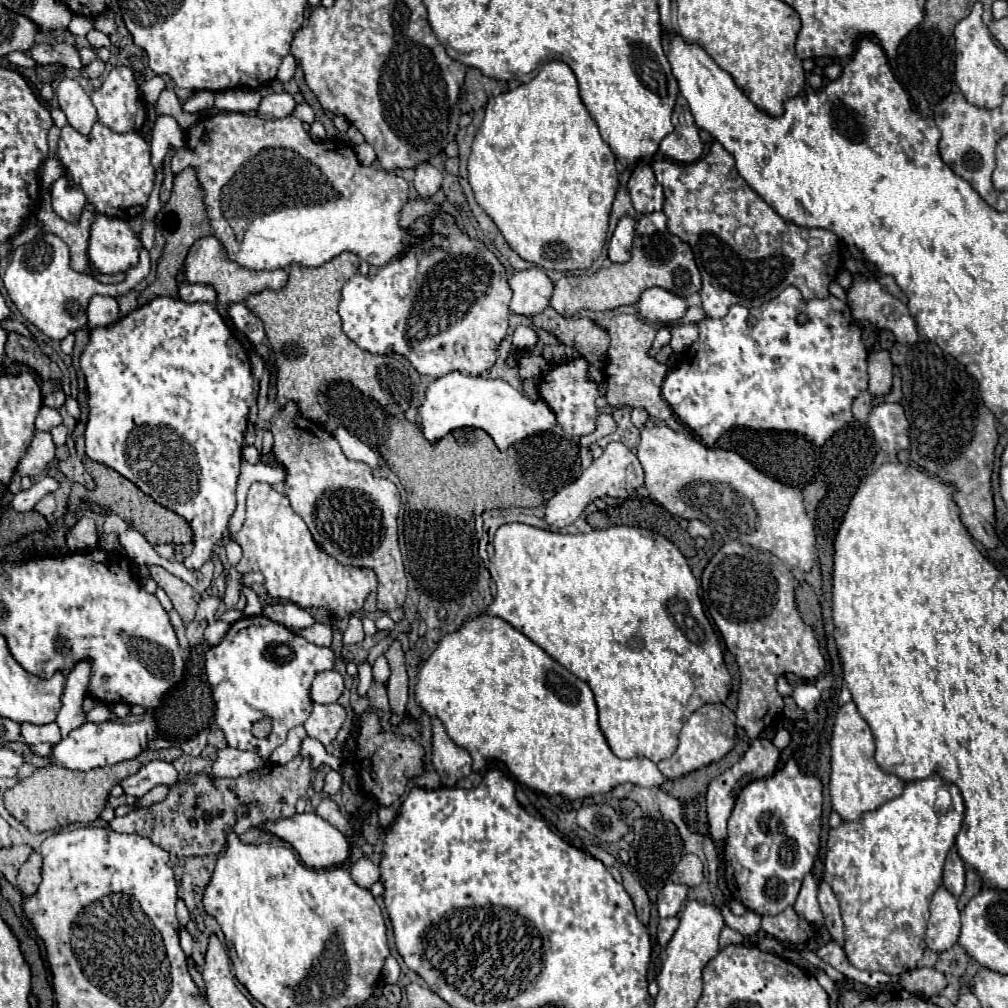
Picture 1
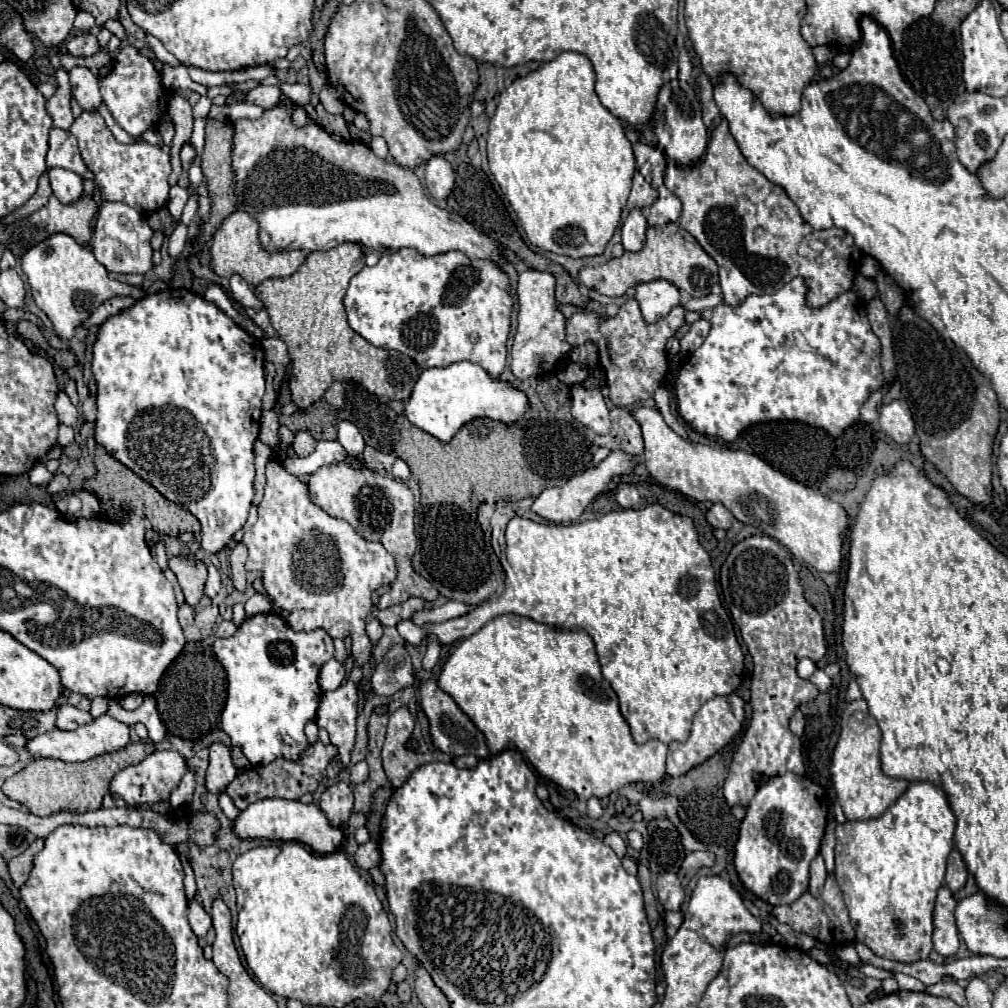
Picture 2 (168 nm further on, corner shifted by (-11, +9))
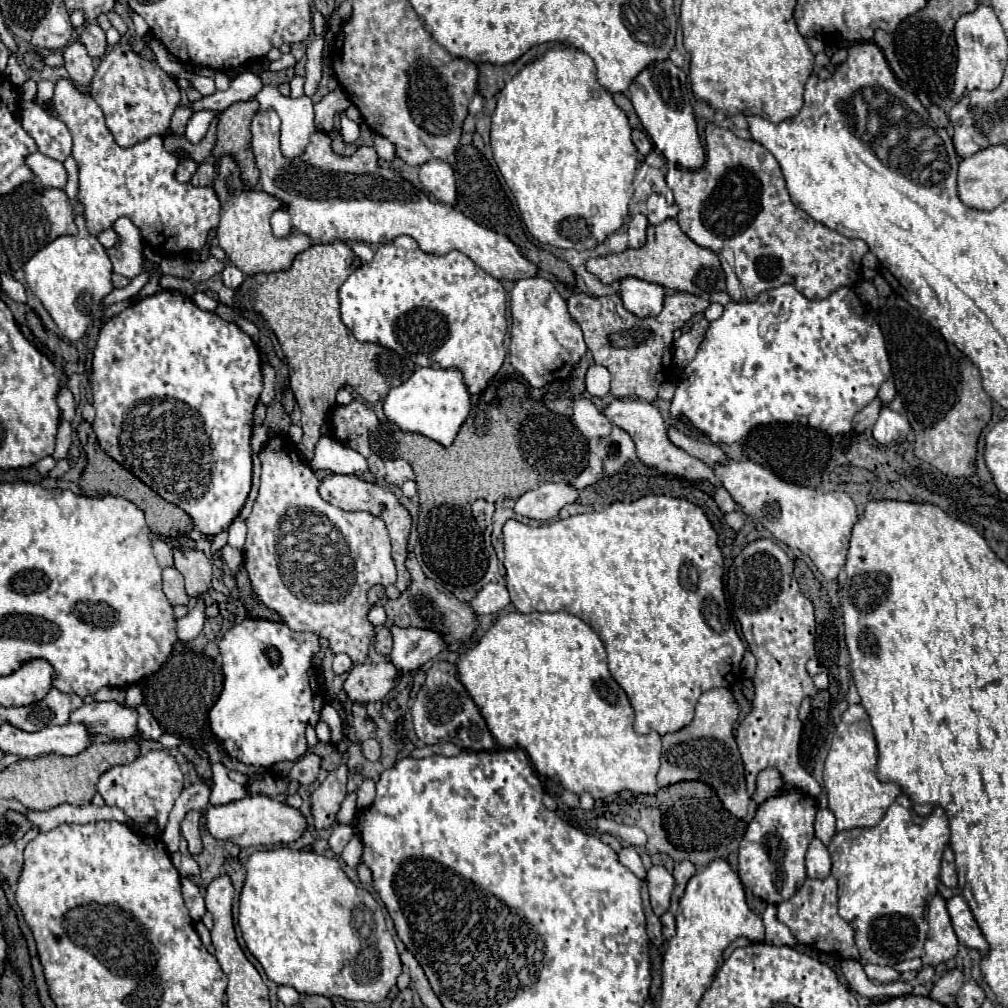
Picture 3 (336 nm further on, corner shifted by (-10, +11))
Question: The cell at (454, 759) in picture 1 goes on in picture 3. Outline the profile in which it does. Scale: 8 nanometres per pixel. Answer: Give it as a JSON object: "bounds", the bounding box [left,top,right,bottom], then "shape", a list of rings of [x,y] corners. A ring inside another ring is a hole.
{"bounds":[413,662,495,750],"shape":[[[435,662],[431,670],[427,672],[425,684],[419,688],[417,698],[415,698],[415,710],[413,714],[413,724],[415,724],[415,734],[419,740],[425,744],[439,744],[439,742],[453,742],[463,750],[495,750],[495,740],[479,714],[477,706],[473,704],[471,696],[463,688],[463,684],[457,680],[455,666],[451,662]]]}

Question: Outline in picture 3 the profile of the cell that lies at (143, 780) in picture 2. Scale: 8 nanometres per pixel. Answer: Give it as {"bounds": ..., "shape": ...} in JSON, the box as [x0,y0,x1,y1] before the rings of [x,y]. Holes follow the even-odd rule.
{"bounds":[97,750,183,832],"shape":[[[149,750],[145,756],[139,756],[131,764],[113,766],[107,770],[97,784],[97,792],[105,798],[105,804],[121,808],[131,820],[137,822],[159,822],[159,832],[167,824],[167,816],[183,790],[183,772],[179,770],[177,760],[169,750]]]}

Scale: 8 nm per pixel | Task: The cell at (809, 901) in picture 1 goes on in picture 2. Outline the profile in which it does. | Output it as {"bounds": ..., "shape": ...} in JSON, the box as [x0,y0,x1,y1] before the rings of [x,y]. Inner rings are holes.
{"bounds":[810,854,828,896],"shape":[[[818,854],[812,864],[810,864],[810,892],[814,896],[818,896],[822,892],[822,886],[824,886],[824,880],[826,880],[828,872],[824,868],[824,858]]]}

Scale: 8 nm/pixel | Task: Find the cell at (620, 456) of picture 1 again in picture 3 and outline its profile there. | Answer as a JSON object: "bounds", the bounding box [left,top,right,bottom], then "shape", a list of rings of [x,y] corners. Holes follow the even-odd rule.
{"bounds":[513,482,579,522],"shape":[[[545,482],[539,488],[525,492],[517,500],[513,510],[521,516],[547,522],[555,518],[563,506],[577,502],[577,498],[579,498],[579,490],[575,490],[571,484]]]}

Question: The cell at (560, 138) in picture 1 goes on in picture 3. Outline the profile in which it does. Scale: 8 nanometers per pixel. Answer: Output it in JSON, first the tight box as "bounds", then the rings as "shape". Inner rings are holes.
{"bounds":[491,48,639,250],"shape":[[[561,48],[561,50],[549,50],[543,58],[535,60],[533,64],[527,64],[519,74],[515,74],[505,88],[499,92],[497,98],[497,108],[493,112],[491,118],[491,150],[495,156],[495,162],[509,186],[509,190],[515,194],[517,206],[521,210],[521,218],[527,226],[527,230],[531,232],[533,238],[537,238],[541,244],[549,244],[555,248],[567,248],[567,250],[589,250],[589,248],[597,248],[611,232],[615,232],[617,228],[621,228],[623,218],[629,212],[629,202],[633,198],[633,176],[637,170],[637,158],[639,152],[631,142],[631,126],[627,122],[627,116],[623,110],[617,108],[617,104],[613,102],[613,96],[597,82],[595,76],[595,62],[591,56],[587,56],[581,50],[575,48]]]}

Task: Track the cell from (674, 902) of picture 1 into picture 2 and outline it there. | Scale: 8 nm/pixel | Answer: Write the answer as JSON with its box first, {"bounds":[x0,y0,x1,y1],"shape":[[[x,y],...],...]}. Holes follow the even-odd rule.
{"bounds":[656,872,684,910],"shape":[[[674,872],[658,874],[656,890],[658,890],[658,900],[664,910],[680,910],[680,906],[684,902],[684,890]]]}

